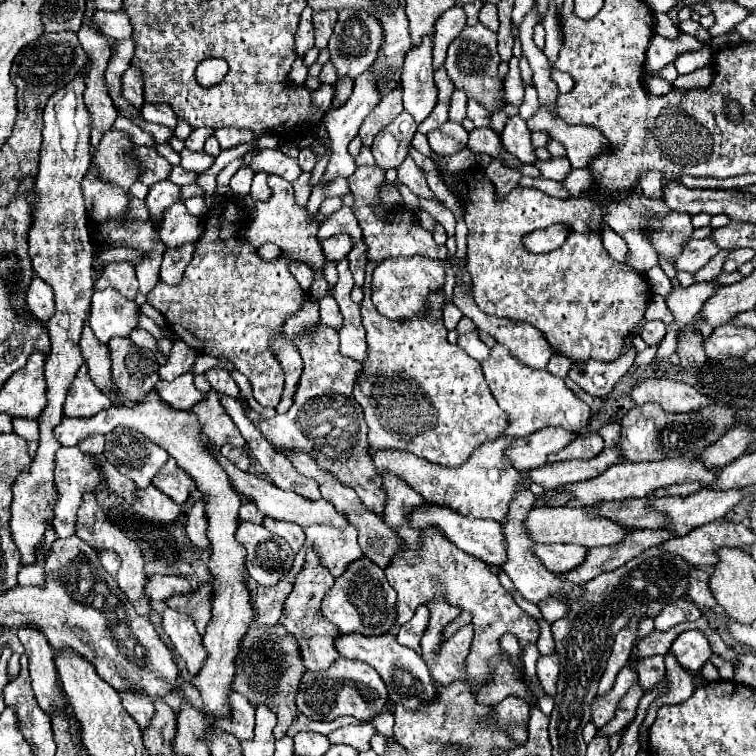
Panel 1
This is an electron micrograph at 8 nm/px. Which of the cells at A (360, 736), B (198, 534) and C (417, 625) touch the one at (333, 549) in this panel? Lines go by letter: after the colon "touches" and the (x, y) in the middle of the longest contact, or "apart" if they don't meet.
A: apart
B: apart
C: apart

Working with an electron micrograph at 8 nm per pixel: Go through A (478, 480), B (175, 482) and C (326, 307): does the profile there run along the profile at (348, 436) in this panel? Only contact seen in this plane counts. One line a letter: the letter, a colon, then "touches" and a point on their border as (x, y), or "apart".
A: touches (374, 465)
B: apart
C: touches (328, 327)

